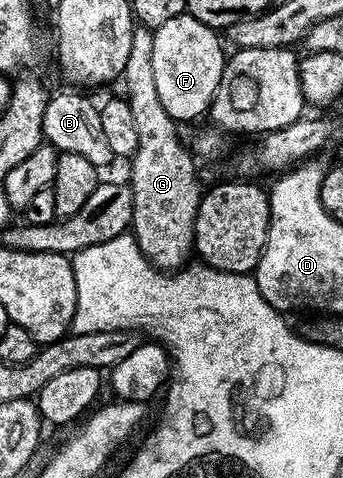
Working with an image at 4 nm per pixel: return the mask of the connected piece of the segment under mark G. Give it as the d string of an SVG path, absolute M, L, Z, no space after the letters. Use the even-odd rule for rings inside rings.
M137 24L133 28L130 55L122 74L123 92L130 103L134 127L138 131L138 147L130 158L130 184L134 199L130 232L151 265L165 271L179 271L189 264L194 253L196 216L202 188L200 177L196 174L197 162L176 130L179 129L178 122L170 116L166 107L162 107L162 99L158 99L158 86L154 84L152 34L153 30L145 25Z

